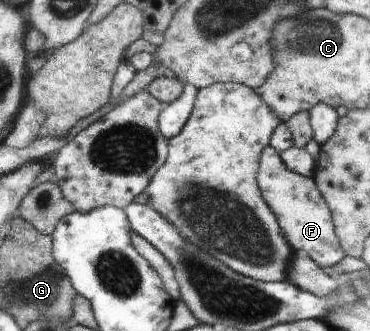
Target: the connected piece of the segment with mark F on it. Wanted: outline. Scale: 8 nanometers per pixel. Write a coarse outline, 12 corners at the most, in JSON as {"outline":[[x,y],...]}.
{"outline":[[270,145],[257,181],[296,251],[323,269],[345,257],[313,177]]}

